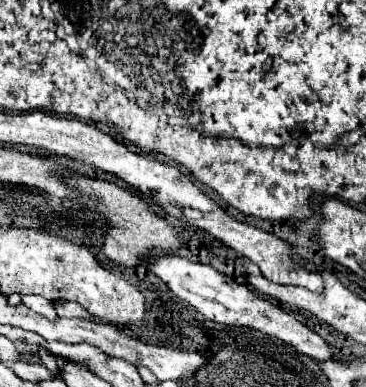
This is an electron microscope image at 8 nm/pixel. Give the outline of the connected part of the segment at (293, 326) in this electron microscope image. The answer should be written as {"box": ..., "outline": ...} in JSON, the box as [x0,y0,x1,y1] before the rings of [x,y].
{"box":[151,255,335,361],"outline":[[[165,255],[159,257],[151,263],[151,271],[183,301],[191,303],[199,313],[203,313],[207,319],[215,321],[215,323],[225,323],[225,325],[239,325],[239,327],[249,327],[249,329],[259,329],[267,335],[273,335],[289,345],[293,345],[297,351],[317,359],[317,361],[329,361],[335,359],[333,347],[321,337],[317,335],[313,329],[309,329],[307,325],[303,325],[301,321],[297,321],[291,313],[271,305],[269,301],[261,299],[259,295],[255,295],[247,285],[237,283],[233,277],[227,277],[219,271],[215,271],[209,265],[201,265],[201,263],[193,263],[189,259],[177,257],[177,255]]]}

